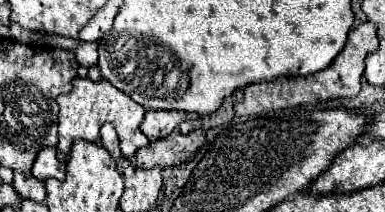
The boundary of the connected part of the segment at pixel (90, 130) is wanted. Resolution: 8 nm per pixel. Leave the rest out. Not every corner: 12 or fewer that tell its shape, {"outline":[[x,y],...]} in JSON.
{"outline":[[76,78],[58,98],[58,156],[112,122],[130,158],[146,110],[110,82]]}

